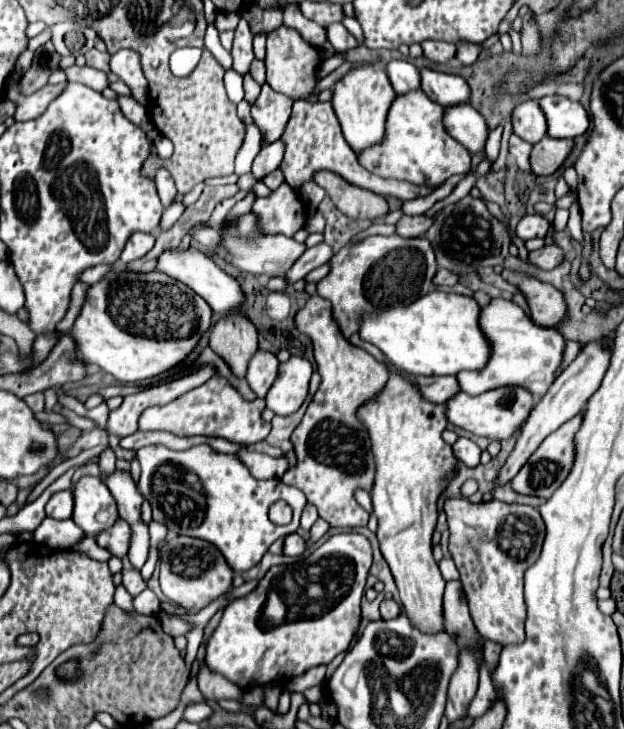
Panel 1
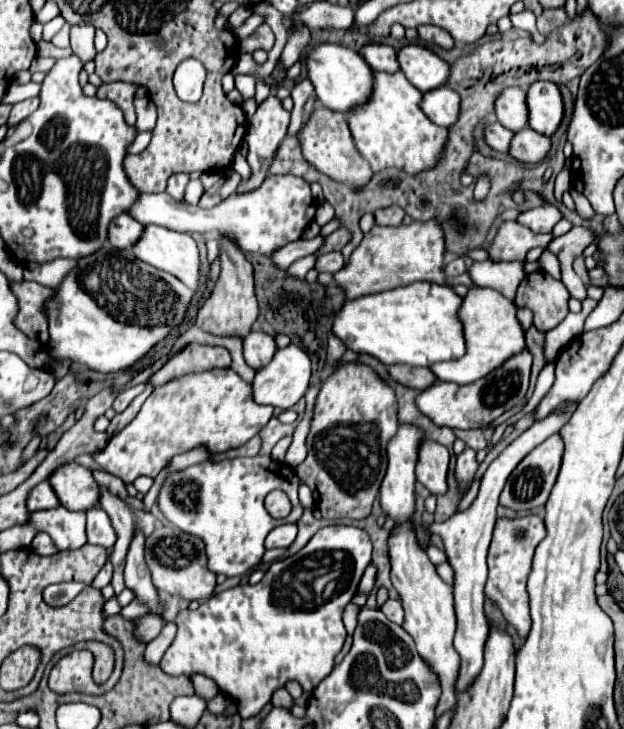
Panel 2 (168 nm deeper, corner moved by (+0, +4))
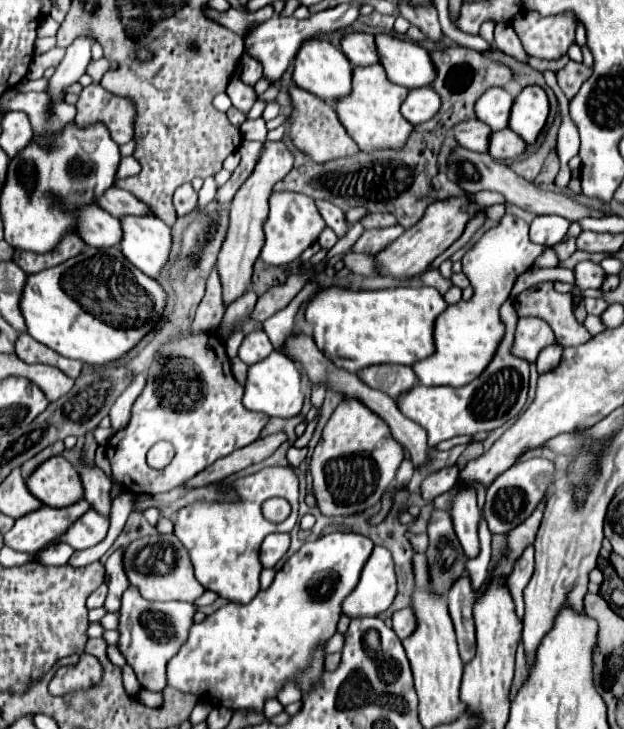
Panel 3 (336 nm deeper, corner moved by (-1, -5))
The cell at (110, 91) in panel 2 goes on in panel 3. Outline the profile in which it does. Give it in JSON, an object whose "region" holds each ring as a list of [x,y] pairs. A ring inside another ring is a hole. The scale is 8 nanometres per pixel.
{"region":[[[91,83],[81,91],[77,109],[75,123],[89,125],[103,121],[117,145],[129,143],[135,135],[135,103],[131,103],[131,99],[111,95],[99,83]]]}

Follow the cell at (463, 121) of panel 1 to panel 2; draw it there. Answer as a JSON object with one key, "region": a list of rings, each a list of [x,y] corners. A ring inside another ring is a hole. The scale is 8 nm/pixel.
{"region":[[[440,86],[428,92],[422,92],[420,110],[438,126],[450,126],[458,118],[458,94],[448,86]]]}

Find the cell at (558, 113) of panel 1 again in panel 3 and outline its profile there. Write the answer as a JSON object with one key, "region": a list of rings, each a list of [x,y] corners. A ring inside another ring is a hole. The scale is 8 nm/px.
{"region":[[[525,87],[513,103],[509,127],[523,137],[529,145],[533,145],[543,131],[549,117],[549,99],[543,87]]]}

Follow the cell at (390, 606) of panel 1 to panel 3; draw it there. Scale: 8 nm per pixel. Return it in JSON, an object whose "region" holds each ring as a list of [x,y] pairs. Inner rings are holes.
{"region":[[[399,609],[393,613],[393,631],[397,633],[399,639],[405,639],[407,635],[411,635],[415,629],[415,615],[413,609]]]}

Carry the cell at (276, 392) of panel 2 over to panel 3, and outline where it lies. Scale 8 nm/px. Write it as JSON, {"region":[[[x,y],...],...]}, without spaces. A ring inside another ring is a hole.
{"region":[[[273,351],[267,359],[249,367],[243,405],[249,411],[259,411],[269,417],[295,417],[303,407],[303,391],[301,391],[301,371],[299,365],[289,359],[285,353]]]}

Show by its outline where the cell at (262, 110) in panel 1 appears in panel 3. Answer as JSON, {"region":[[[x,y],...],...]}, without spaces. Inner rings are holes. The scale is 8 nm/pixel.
{"region":[[[265,141],[263,151],[259,155],[259,161],[255,165],[255,171],[247,177],[247,181],[239,187],[231,201],[231,213],[229,213],[229,227],[225,241],[219,251],[217,269],[223,285],[223,305],[229,307],[235,299],[245,295],[251,285],[253,277],[253,263],[259,257],[259,251],[263,247],[263,221],[267,219],[269,211],[269,195],[273,191],[273,185],[281,181],[293,167],[293,155],[287,151],[283,141]]]}

